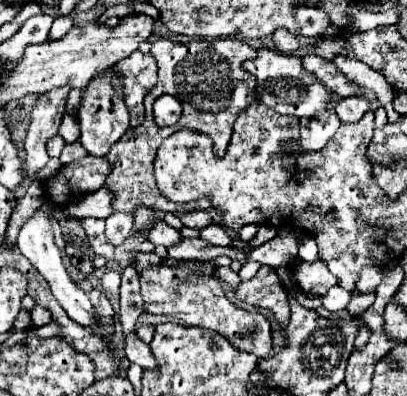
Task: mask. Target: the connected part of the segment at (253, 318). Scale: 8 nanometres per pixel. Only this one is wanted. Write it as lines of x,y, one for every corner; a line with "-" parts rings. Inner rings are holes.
158,266
152,270
144,270
140,276
142,286
142,298
144,298
144,310
152,314
168,314
180,324
192,324
202,326
208,318
208,328
212,332
218,332
220,336
228,338
232,346
238,350
246,350
250,354
256,354
256,358
268,358
272,354
272,328
268,318
264,318
260,312
250,312
236,308
224,294
224,290
218,286
218,280
212,278
212,272
208,266
202,268
202,272
196,276
192,270
186,268
168,268

